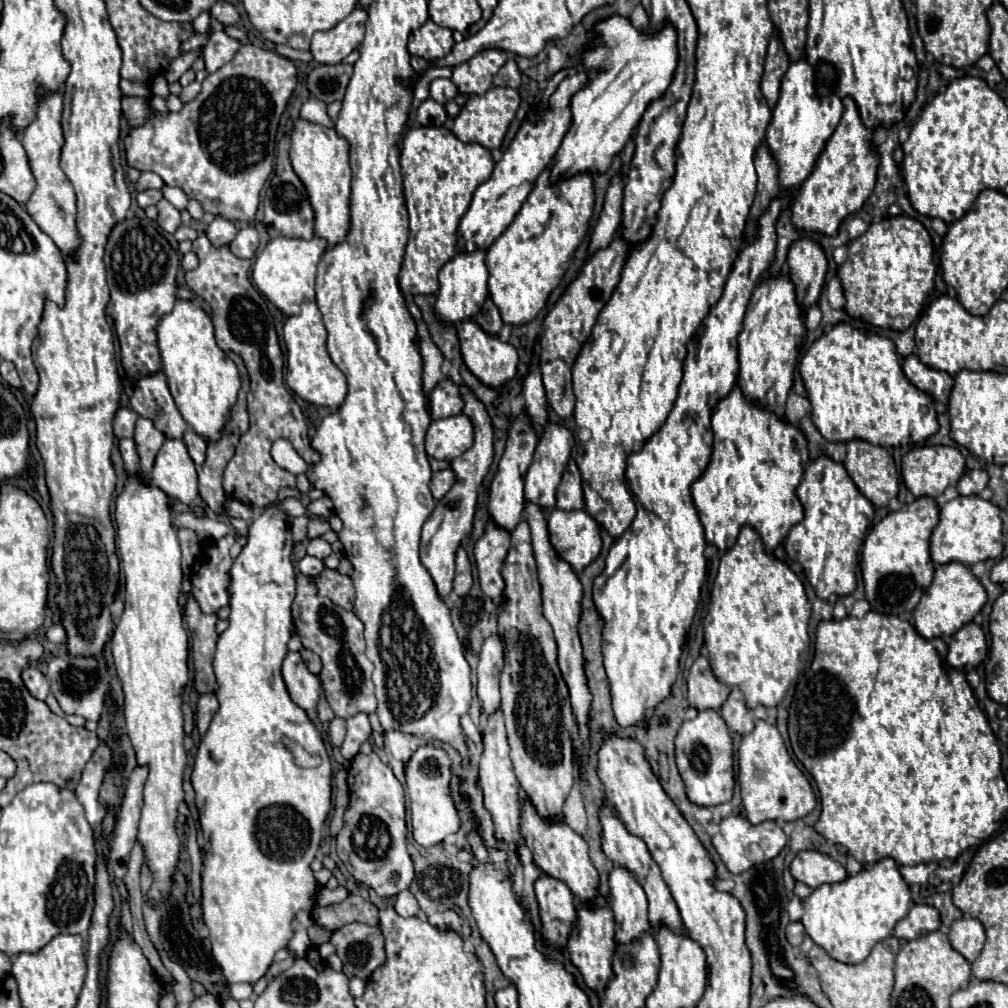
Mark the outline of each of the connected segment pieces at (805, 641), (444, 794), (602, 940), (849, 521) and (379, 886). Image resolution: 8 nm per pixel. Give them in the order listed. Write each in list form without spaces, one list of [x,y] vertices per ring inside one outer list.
[[[743,526],[733,548],[729,548],[721,556],[719,574],[711,590],[711,604],[703,620],[705,646],[715,676],[731,688],[733,686],[741,688],[749,708],[777,706],[783,700],[791,682],[797,678],[801,652],[807,650],[809,646],[809,634],[807,634],[809,616],[811,616],[811,604],[807,600],[799,576],[785,562],[777,560],[773,554],[765,550],[761,536],[757,534],[755,528]]]
[[[433,744],[421,746],[413,752],[409,762],[405,764],[405,778],[407,778],[407,792],[411,800],[411,824],[413,824],[413,838],[421,846],[435,846],[443,842],[445,836],[455,834],[461,826],[461,818],[457,814],[457,808],[453,804],[451,796],[451,758],[443,748],[437,748]]]
[[[597,898],[595,900],[595,910],[587,910],[585,906],[581,906],[581,910],[577,910],[577,924],[571,932],[567,950],[571,950],[571,962],[573,966],[581,972],[585,984],[595,990],[597,994],[601,994],[607,986],[609,980],[613,980],[613,968],[611,968],[611,958],[615,952],[615,922],[613,922],[613,912],[609,910],[605,898]]]
[[[819,456],[805,468],[803,480],[797,486],[797,496],[805,508],[805,518],[789,532],[785,540],[787,554],[799,560],[809,584],[819,598],[827,600],[833,594],[851,594],[857,584],[855,570],[859,564],[863,538],[875,514],[873,504],[859,492],[845,466],[833,462],[827,456]]]
[[[371,752],[369,756],[357,754],[349,766],[349,794],[351,794],[351,804],[345,812],[345,826],[343,830],[337,834],[337,854],[343,860],[343,864],[347,866],[347,870],[355,876],[355,880],[359,880],[361,884],[373,888],[379,896],[383,898],[391,898],[397,896],[399,892],[407,890],[415,878],[415,870],[413,870],[413,860],[407,852],[407,824],[405,824],[405,794],[403,794],[403,786],[399,784],[399,780],[395,778],[393,770],[383,764],[379,760],[379,756],[375,752]]]

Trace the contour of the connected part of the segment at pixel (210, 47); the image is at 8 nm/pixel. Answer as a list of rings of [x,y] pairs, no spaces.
[[[223,30],[221,32],[211,32],[209,42],[203,48],[203,60],[207,72],[219,70],[223,64],[233,60],[237,50],[241,48],[241,42],[235,38],[229,38]]]

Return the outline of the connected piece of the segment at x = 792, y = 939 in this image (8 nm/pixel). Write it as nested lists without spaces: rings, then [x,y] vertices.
[[[801,922],[790,923],[786,928],[785,934],[788,942],[795,944],[795,946],[799,946],[806,936],[804,926]]]

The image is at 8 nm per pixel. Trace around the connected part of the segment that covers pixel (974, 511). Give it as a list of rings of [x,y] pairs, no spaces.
[[[959,496],[941,508],[941,518],[931,536],[931,558],[937,564],[963,562],[973,566],[975,562],[999,558],[1003,552],[1001,510],[997,504],[983,500],[981,496]]]

